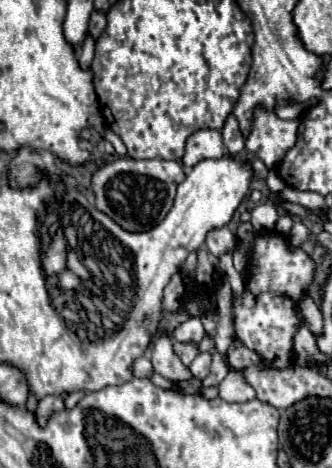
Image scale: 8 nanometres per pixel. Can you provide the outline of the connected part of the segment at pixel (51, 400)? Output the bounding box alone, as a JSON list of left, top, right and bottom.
[36,393,68,423]

